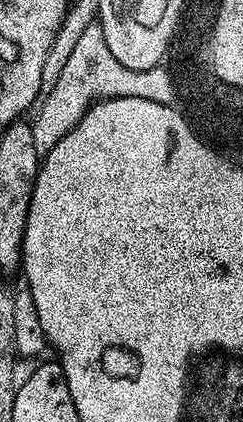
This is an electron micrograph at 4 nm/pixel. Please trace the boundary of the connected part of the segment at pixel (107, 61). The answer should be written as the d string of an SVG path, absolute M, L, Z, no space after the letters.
M92 20L92 23L77 36L72 51L65 56L64 63L60 66L60 75L57 76L56 83L50 86L39 99L30 118L34 132L34 148L38 148L41 156L47 156L54 144L58 144L62 136L72 131L78 120L82 120L84 113L95 102L102 102L106 98L145 98L152 102L168 98L169 95L168 78L161 70L136 74L126 70L125 65L119 65L118 60L114 60L110 48L106 48L106 36L102 36L102 28L96 20Z

